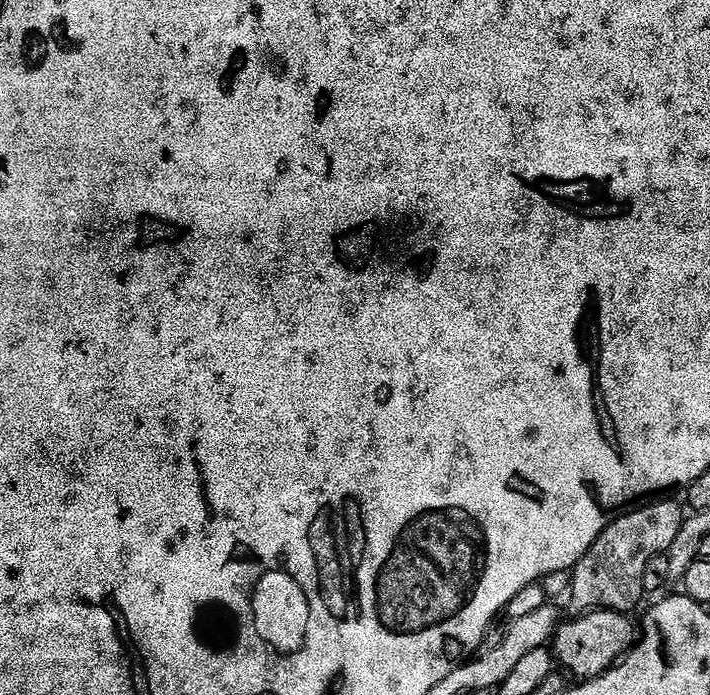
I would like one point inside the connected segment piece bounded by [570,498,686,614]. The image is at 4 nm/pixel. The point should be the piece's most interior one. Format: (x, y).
(608, 578)

